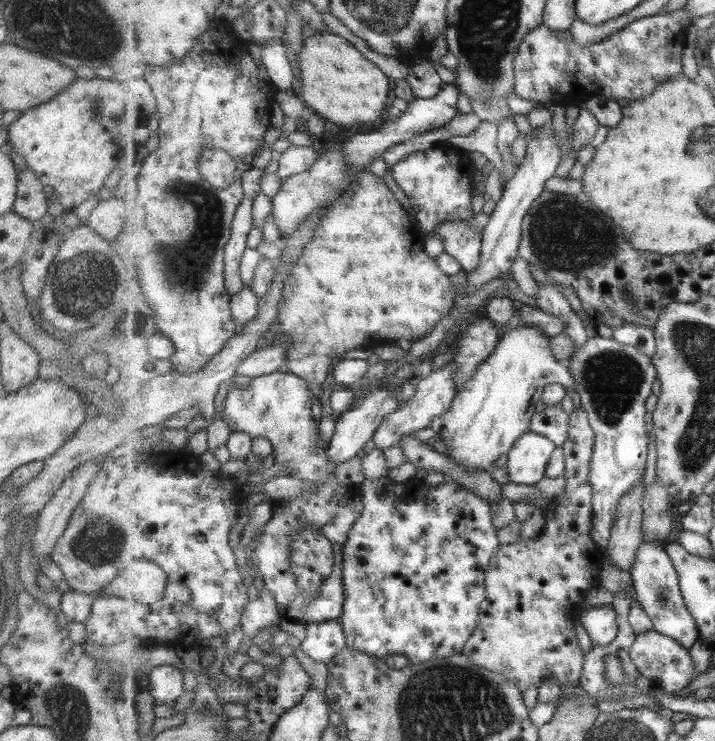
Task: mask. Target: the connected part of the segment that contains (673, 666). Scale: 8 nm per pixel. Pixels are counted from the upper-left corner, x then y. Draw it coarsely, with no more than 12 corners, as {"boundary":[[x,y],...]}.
{"boundary":[[655,630],[630,655],[653,687],[683,692],[698,675],[691,653]]}

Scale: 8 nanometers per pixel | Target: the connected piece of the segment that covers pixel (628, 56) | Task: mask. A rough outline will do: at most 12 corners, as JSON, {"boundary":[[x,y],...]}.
{"boundary":[[682,8],[601,42],[541,25],[515,60],[517,96],[629,102],[683,72]]}

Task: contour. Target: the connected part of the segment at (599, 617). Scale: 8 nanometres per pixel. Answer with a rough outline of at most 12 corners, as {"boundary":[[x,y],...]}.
{"boundary":[[612,603],[582,611],[580,628],[595,646],[619,634]]}

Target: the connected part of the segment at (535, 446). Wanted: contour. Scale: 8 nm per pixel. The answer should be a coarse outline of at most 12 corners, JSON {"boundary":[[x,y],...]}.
{"boundary":[[527,432],[509,452],[511,482],[546,478],[557,444]]}

